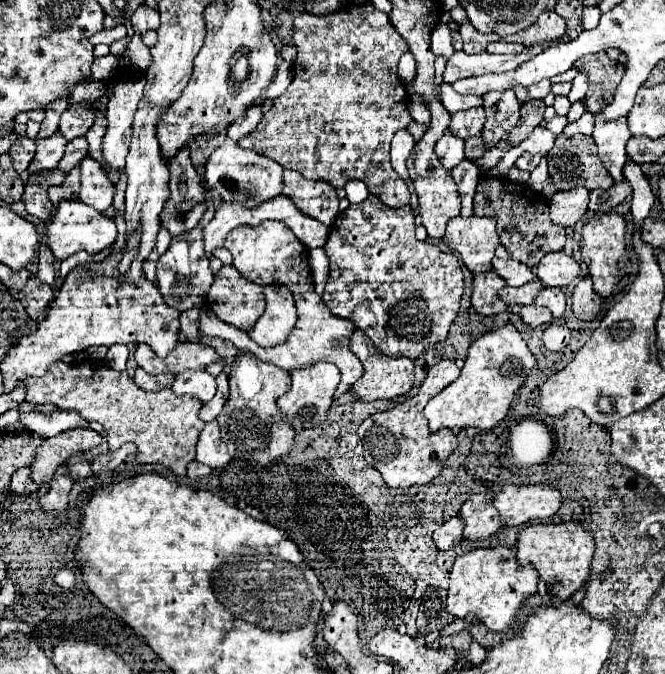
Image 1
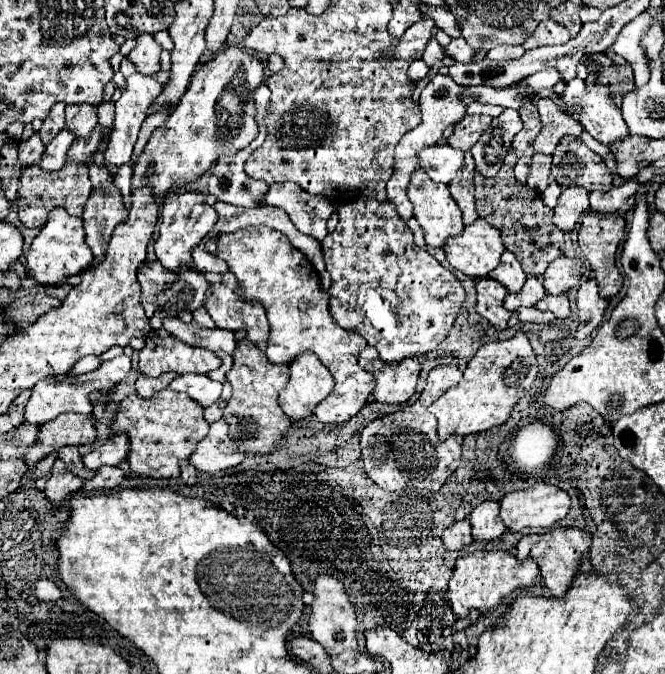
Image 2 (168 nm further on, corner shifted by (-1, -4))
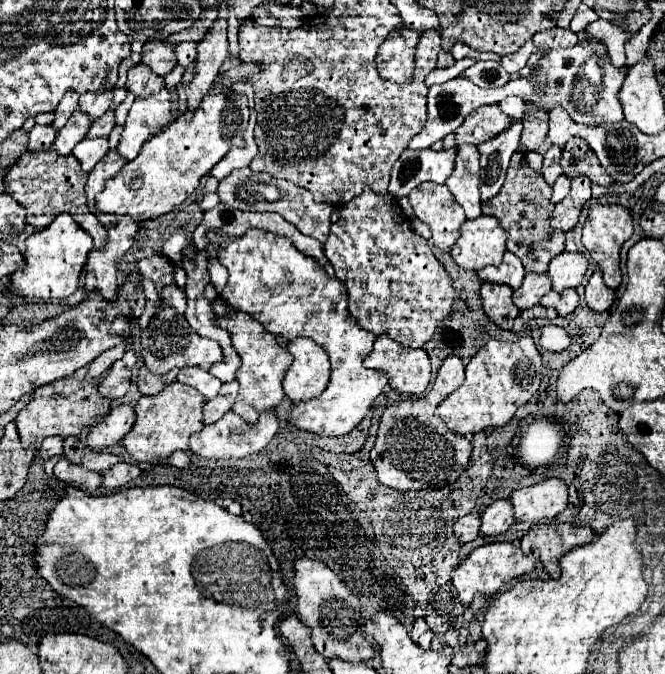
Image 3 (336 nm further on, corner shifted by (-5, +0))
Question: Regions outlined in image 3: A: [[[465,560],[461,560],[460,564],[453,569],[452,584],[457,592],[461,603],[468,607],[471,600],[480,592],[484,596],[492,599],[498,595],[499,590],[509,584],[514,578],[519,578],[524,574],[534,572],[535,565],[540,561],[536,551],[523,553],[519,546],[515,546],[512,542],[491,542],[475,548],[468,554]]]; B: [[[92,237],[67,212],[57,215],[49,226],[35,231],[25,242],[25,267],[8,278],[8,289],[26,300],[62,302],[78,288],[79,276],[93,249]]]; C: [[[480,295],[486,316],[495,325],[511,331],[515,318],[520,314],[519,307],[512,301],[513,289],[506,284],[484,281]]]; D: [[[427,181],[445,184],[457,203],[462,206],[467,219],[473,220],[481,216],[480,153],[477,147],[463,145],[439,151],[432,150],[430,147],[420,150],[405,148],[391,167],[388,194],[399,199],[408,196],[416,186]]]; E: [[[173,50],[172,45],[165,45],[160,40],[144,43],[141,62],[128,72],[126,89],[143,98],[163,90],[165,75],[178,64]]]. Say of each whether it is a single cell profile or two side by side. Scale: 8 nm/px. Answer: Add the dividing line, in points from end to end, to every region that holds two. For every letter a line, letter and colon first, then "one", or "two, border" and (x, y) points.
A: one
B: one
C: one
D: two, border (456, 147), (454, 170), (444, 183)
E: two, border (140, 62), (145, 63), (154, 72), (163, 77)

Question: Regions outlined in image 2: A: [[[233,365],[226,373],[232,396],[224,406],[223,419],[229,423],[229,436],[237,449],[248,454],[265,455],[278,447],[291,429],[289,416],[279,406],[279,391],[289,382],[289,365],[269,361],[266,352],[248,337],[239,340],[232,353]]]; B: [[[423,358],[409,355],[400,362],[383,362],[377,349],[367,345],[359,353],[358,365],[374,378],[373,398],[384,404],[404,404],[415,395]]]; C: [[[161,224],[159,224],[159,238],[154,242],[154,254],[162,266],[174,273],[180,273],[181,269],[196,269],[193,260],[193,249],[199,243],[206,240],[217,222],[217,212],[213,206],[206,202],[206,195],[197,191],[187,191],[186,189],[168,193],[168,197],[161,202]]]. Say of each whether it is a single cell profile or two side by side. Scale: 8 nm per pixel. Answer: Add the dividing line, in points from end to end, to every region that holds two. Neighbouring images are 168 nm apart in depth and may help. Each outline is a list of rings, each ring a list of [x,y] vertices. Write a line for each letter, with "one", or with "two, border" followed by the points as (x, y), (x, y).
A: one
B: one
C: one

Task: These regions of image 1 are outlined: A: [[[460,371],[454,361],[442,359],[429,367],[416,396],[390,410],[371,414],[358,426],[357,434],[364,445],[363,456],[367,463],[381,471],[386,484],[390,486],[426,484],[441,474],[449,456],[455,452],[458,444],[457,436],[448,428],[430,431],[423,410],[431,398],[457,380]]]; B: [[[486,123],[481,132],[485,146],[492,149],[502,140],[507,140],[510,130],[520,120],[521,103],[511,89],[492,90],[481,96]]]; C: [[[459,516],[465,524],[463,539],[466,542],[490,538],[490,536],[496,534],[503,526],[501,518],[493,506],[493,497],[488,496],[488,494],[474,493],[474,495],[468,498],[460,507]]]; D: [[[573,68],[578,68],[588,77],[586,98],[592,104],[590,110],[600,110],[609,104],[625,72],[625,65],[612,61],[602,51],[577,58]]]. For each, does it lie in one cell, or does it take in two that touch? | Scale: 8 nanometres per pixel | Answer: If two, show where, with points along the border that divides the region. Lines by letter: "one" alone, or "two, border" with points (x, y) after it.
A: one
B: one
C: one
D: one

